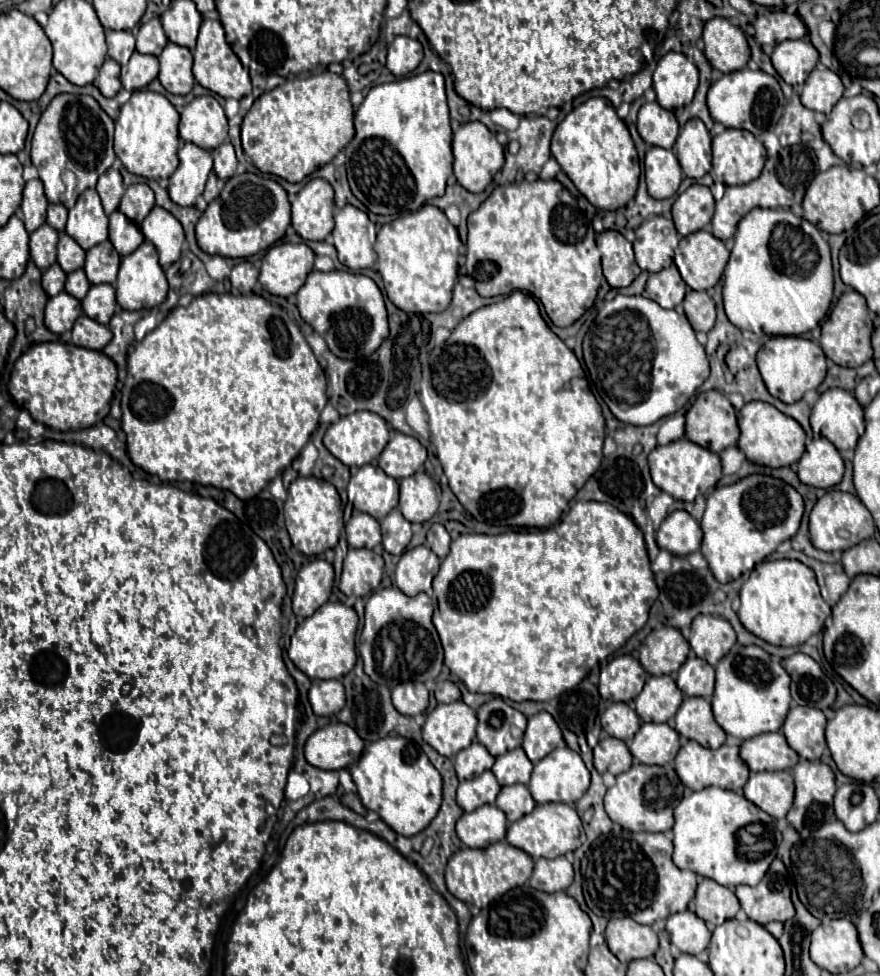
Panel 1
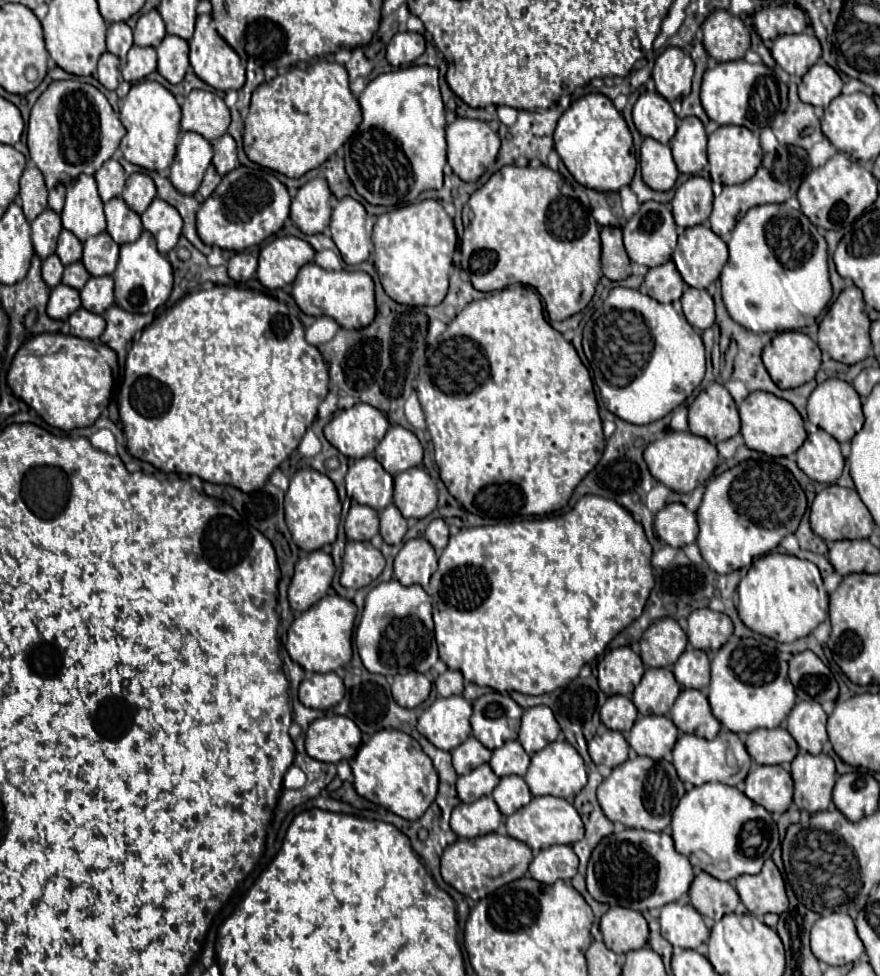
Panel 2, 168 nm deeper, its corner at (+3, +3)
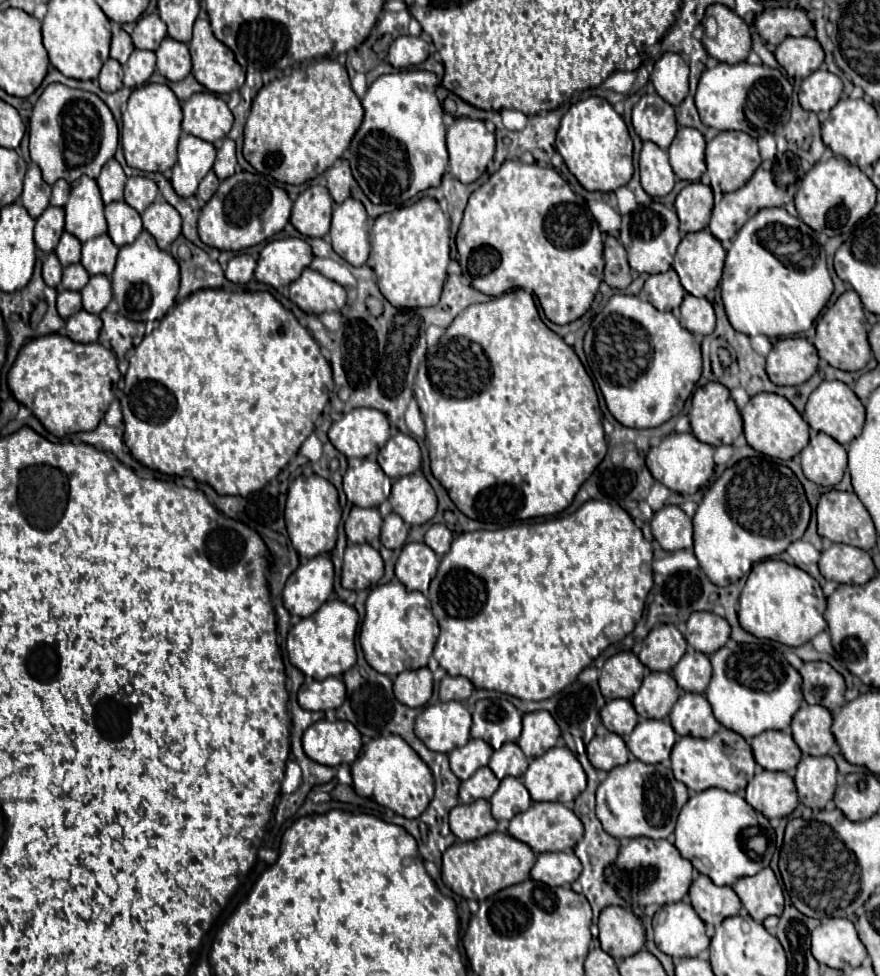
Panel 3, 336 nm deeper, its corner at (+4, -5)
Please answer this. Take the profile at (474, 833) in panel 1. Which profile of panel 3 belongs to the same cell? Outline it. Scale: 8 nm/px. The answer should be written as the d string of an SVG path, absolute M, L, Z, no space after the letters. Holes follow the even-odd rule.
M476 799L470 805L456 805L450 811L450 831L460 841L480 839L496 829L496 819L490 813L490 803Z

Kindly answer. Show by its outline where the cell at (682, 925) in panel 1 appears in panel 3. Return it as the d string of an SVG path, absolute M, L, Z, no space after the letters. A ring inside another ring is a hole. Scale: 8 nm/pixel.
M688 903L664 905L652 919L656 947L670 957L696 957L708 949L704 921Z

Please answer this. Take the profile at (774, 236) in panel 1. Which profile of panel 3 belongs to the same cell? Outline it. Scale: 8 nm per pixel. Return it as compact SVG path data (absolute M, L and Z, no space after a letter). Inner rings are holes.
M780 207L760 209L738 231L732 247L728 249L719 286L730 325L744 335L766 335L770 339L808 331L832 295L832 279L824 247L814 241L812 229L804 225L804 221L792 217L786 209Z

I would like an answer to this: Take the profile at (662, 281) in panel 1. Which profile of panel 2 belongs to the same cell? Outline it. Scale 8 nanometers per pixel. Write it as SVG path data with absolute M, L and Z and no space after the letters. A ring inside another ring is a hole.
M673 261L653 267L647 271L645 281L641 285L641 289L657 299L659 303L673 303L681 297L685 283L681 281L681 275L677 273L677 267L673 265Z

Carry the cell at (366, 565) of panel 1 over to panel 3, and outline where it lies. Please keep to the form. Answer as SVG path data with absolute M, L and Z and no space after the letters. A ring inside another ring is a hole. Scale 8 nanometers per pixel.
M348 543L342 565L342 587L350 591L372 589L384 575L384 563L380 553L368 543Z

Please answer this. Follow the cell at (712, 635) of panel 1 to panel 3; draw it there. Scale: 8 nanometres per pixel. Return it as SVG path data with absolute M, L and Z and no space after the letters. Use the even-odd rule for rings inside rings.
M708 611L692 613L686 623L686 641L700 653L716 653L726 645L730 637L730 625L724 617L718 617Z

